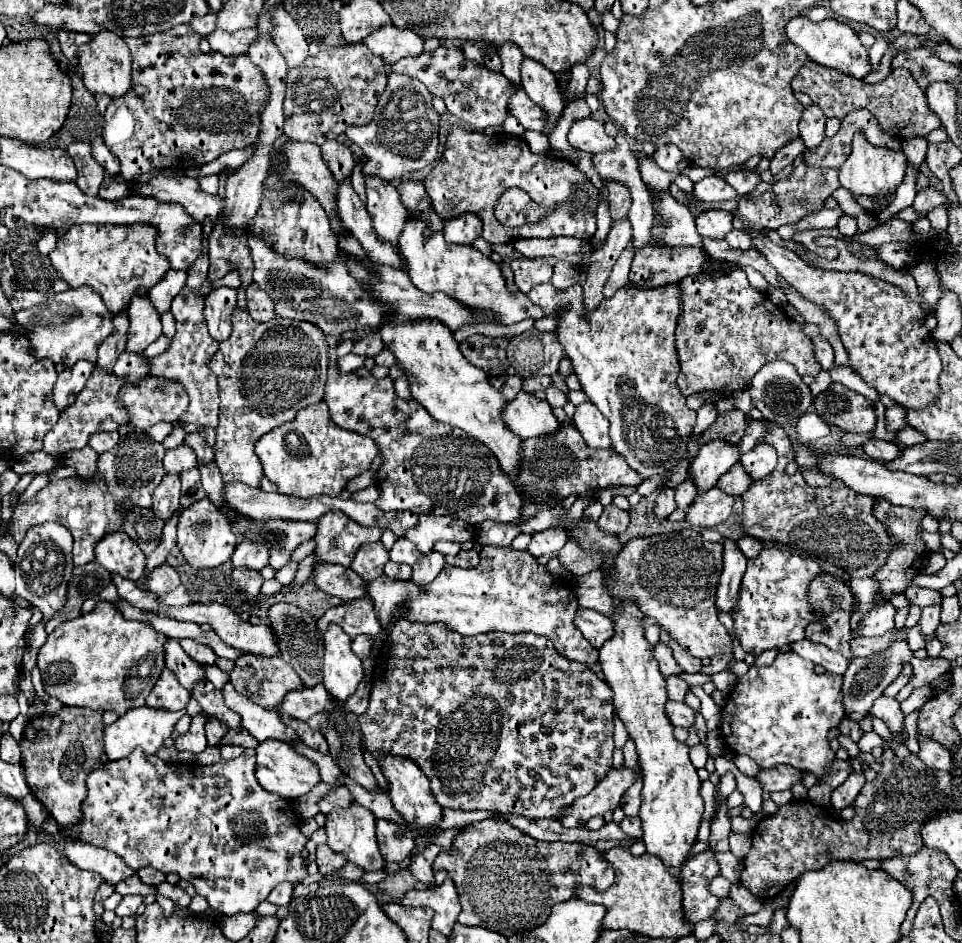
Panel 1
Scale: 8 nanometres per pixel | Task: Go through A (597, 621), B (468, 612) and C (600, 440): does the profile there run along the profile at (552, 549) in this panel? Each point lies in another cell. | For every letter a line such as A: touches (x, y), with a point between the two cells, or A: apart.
A: apart
B: touches (531, 554)
C: apart

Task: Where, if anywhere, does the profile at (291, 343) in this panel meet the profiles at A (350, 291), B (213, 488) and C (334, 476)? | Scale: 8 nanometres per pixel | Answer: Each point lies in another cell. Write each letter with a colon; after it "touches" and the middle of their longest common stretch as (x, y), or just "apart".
A: touches (303, 320)
B: touches (219, 471)
C: touches (277, 427)

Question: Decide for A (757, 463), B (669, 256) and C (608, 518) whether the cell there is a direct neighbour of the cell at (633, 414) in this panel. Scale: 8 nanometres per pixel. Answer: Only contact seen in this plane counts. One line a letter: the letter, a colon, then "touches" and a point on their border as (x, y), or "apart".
A: apart
B: touches (652, 287)
C: apart

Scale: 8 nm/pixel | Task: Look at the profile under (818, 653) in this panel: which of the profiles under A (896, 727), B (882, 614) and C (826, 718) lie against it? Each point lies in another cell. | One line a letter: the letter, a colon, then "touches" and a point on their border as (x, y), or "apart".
A: apart
B: apart
C: touches (803, 657)

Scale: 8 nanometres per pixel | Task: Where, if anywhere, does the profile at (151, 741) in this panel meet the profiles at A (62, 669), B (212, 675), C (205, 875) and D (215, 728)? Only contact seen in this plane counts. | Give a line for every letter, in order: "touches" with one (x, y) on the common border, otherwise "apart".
A: touches (132, 708)
B: apart
C: touches (132, 751)
D: apart

